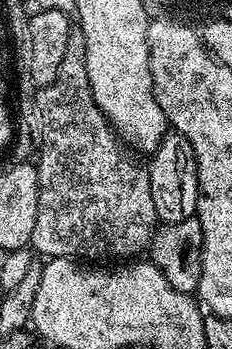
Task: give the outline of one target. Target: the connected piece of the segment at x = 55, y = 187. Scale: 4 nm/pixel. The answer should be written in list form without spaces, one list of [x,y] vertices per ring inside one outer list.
[[[72,29],[57,80],[36,93],[34,116],[39,129],[39,203],[30,241],[34,253],[47,260],[131,260],[142,255],[157,229],[149,172],[138,157],[123,154],[119,135],[93,100],[85,68],[85,36],[79,29]]]

